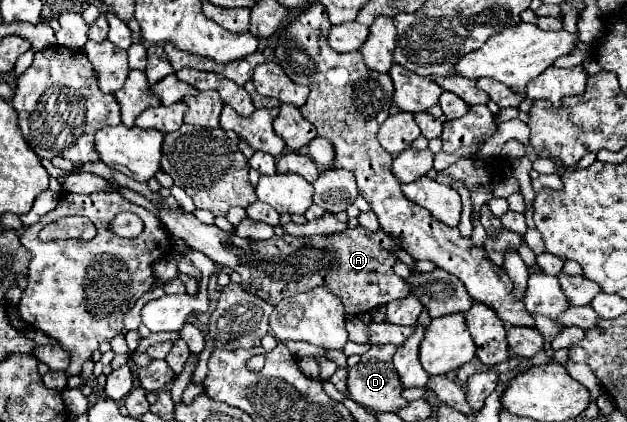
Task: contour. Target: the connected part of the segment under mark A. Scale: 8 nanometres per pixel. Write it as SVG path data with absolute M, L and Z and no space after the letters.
M160 207L160 219L174 237L184 239L190 247L202 251L212 261L240 273L240 287L244 291L254 293L272 305L280 303L284 297L312 291L316 285L326 285L330 293L338 295L348 315L362 315L378 305L410 295L408 283L392 269L398 261L394 251L400 249L400 243L384 229L374 233L366 227L354 227L342 233L310 237L284 233L284 237L274 235L268 241L250 241L226 233L218 225L204 225L192 213L174 213Z

